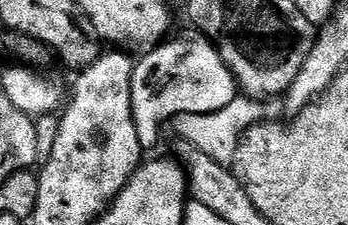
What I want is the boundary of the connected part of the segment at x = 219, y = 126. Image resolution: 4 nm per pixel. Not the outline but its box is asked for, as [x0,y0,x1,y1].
[171,96,286,168]

